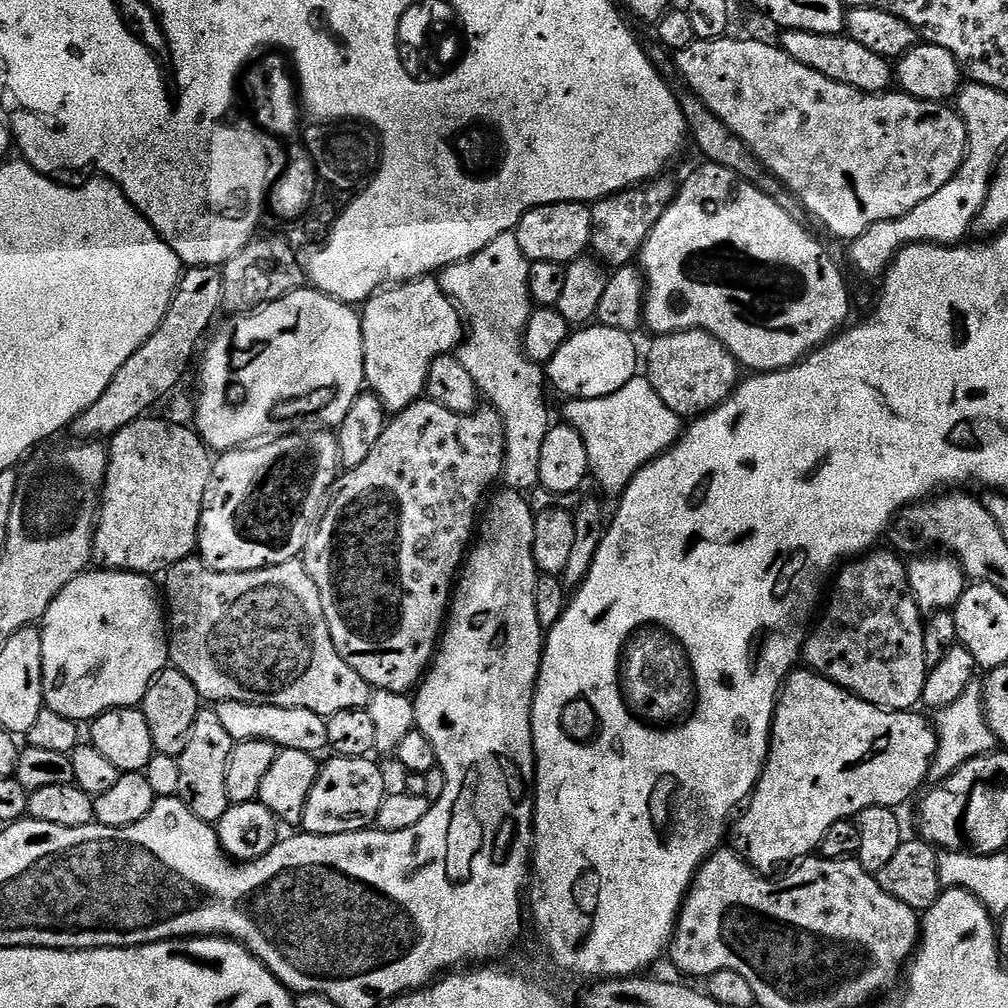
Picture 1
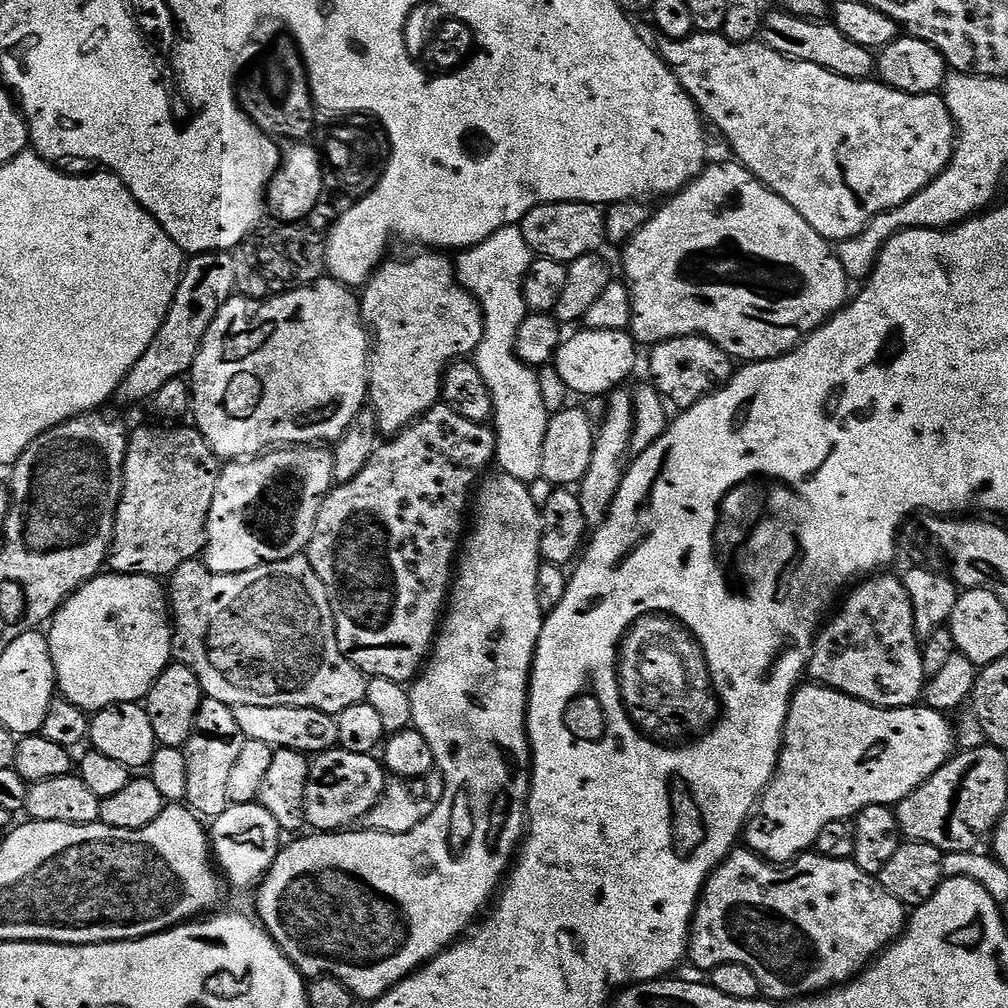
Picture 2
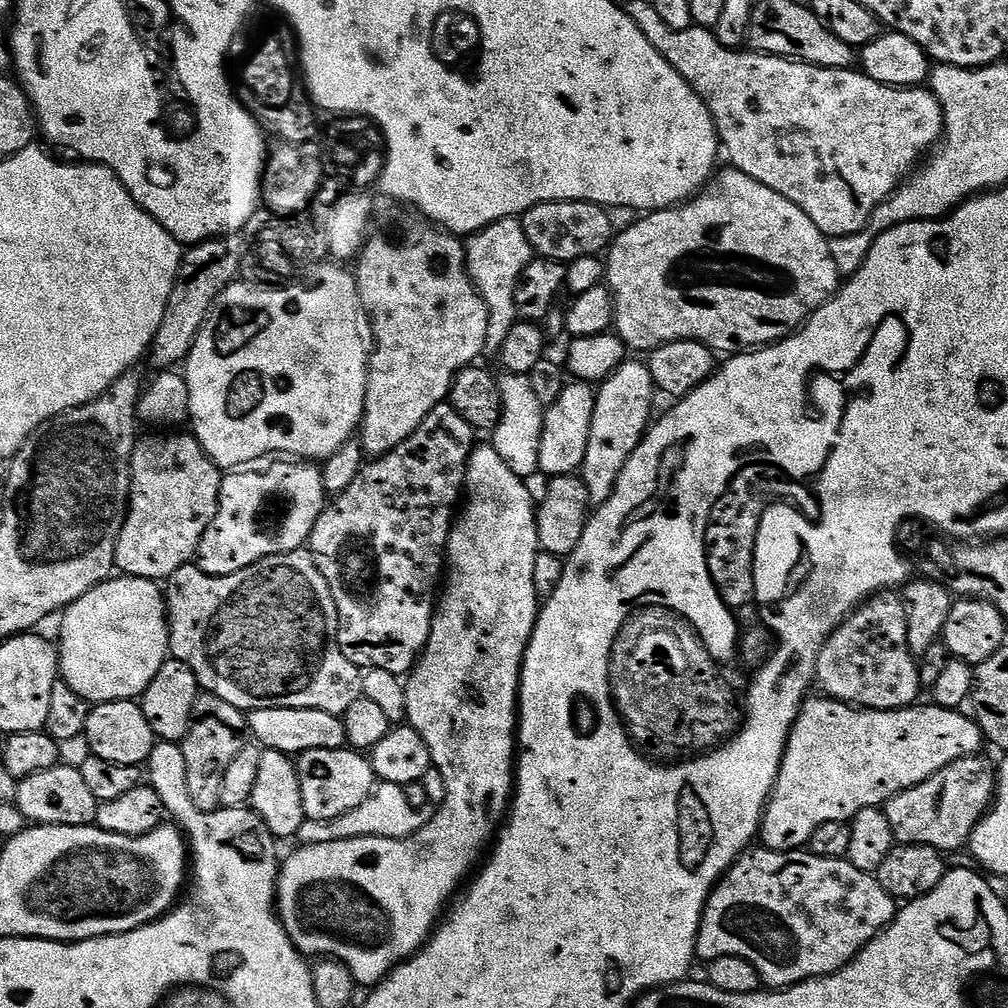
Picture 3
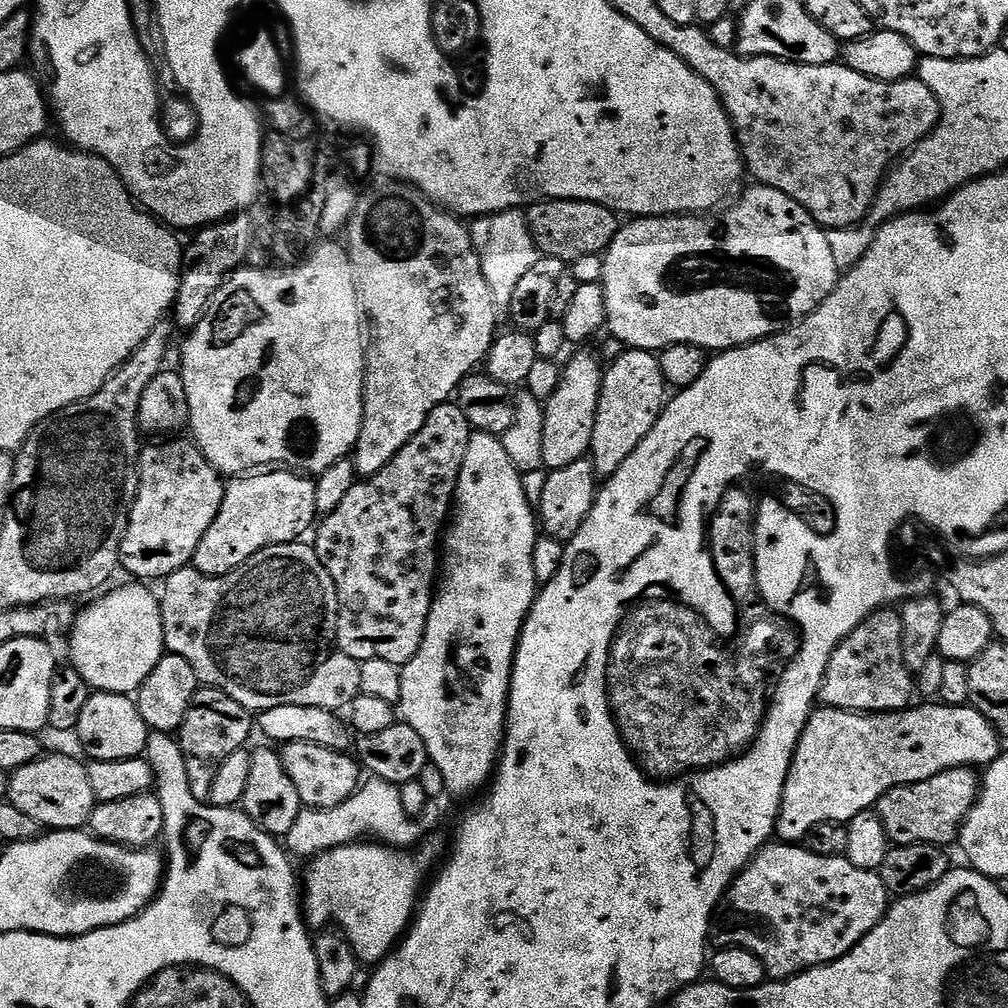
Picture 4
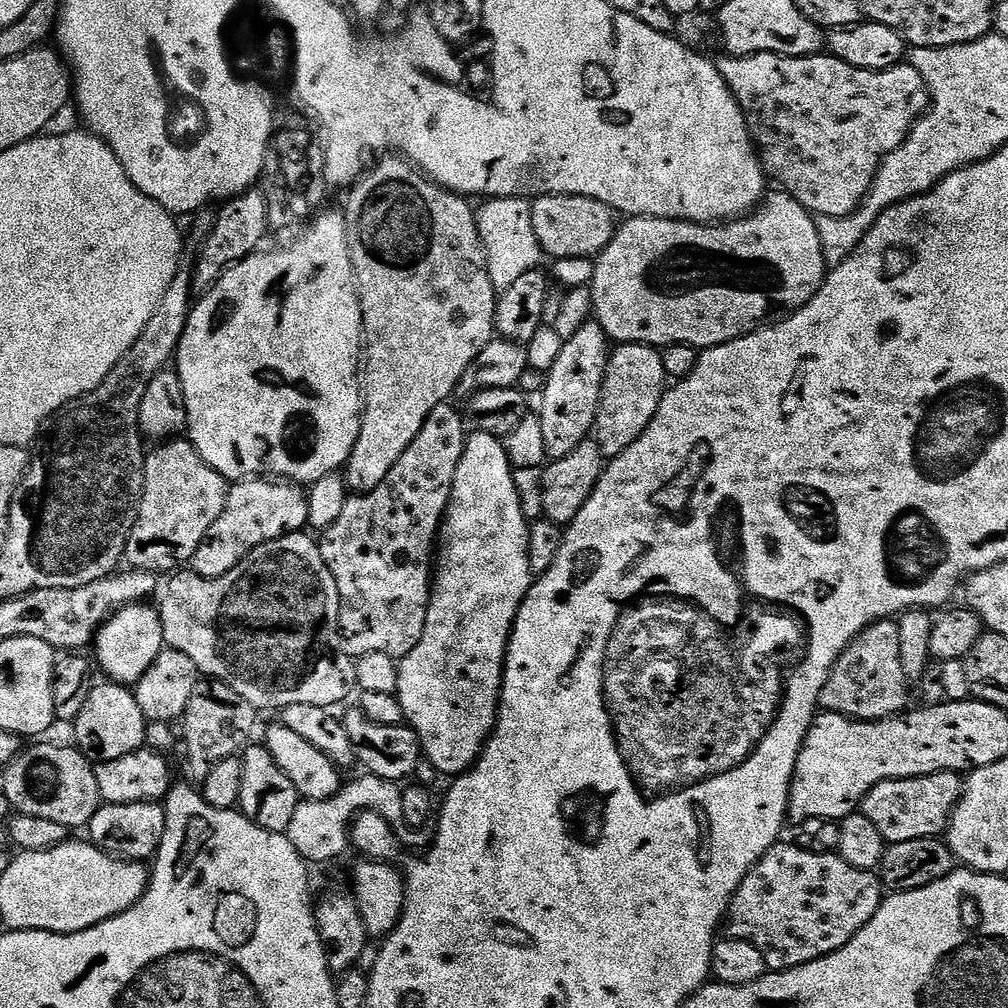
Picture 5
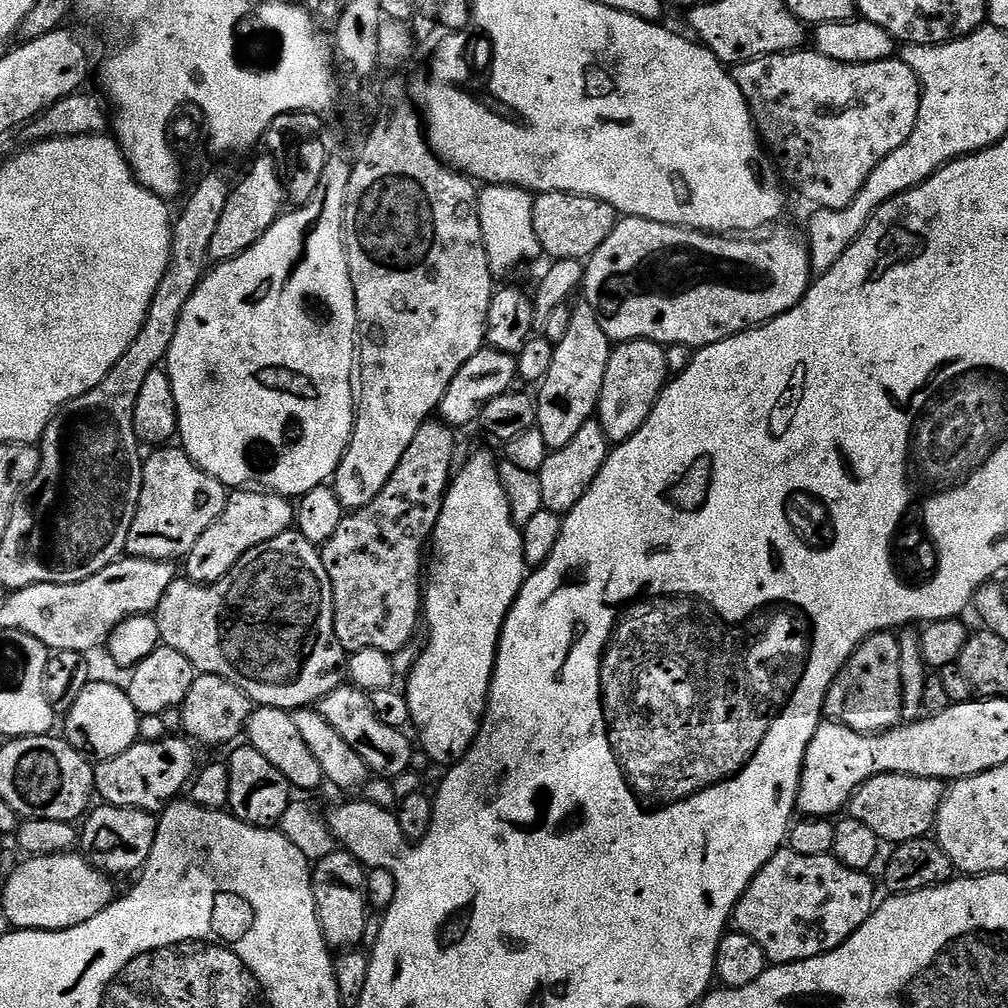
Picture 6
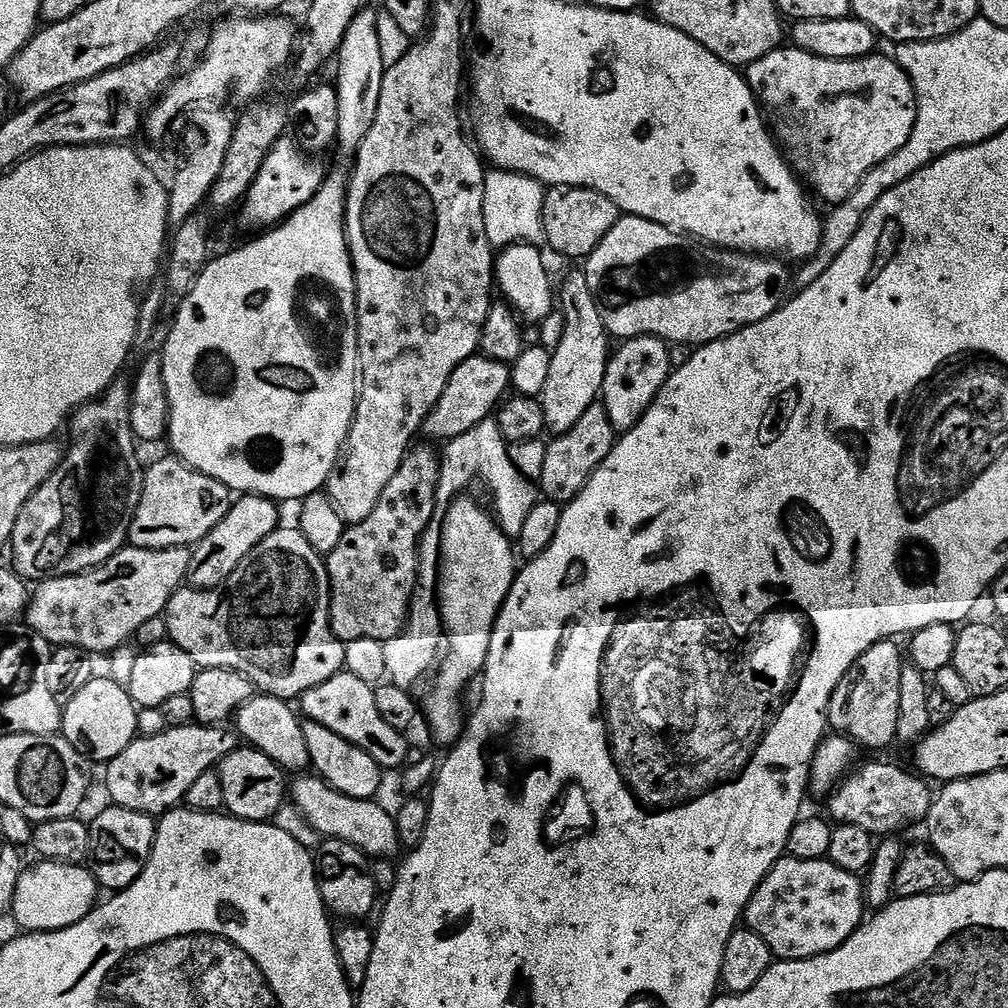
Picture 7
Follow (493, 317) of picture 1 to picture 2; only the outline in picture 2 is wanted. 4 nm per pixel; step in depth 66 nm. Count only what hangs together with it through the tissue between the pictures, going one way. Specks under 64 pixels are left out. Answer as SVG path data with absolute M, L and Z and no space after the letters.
M519 227L499 228L473 248L463 249L455 257L454 267L460 285L480 303L484 315L482 342L474 353L478 374L492 395L492 414L496 433L495 463L505 476L525 482L541 479L542 442L546 438L550 411L544 401L544 388L540 385L537 369L523 364L516 357L518 326L529 315L524 301L524 275L534 259L528 237Z

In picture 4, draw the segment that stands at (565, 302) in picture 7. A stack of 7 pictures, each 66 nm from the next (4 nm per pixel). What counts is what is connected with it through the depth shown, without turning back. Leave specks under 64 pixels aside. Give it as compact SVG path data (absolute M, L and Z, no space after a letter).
M576 350L564 368L564 377L556 384L552 397L544 404L542 426L543 467L551 470L570 466L570 462L585 459L592 451L594 418L598 414L598 398L602 379L602 364L588 350Z

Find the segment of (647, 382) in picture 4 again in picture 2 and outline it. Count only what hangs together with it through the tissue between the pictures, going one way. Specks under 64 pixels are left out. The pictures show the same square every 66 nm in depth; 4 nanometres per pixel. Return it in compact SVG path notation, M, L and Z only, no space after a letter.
M617 390L607 397L608 409L604 412L604 421L601 424L599 421L594 432L596 441L592 447L590 466L586 466L586 474L580 479L578 485L582 514L590 526L599 526L608 515L610 506L620 489L620 480L626 471L622 456L630 446L632 429L636 424L636 406L633 393L624 391Z

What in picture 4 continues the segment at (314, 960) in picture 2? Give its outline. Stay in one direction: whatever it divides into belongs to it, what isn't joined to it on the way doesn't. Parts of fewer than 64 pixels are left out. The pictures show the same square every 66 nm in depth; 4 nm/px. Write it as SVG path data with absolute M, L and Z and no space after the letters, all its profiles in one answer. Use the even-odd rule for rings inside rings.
M473 431L470 442L466 446L466 458L462 458L462 470L458 474L458 486L456 487L456 495L454 497L454 519L447 525L446 531L442 536L442 567L438 572L438 587L435 589L432 605L430 606L430 614L426 622L426 630L422 638L422 646L418 646L418 654L414 654L414 658L410 658L410 662L403 665L401 676L401 698L398 703L398 712L402 717L403 723L408 724L414 730L418 730L418 738L422 738L422 742L426 742L426 750L428 751L428 758L431 764L438 766L442 772L442 778L447 784L447 791L456 796L464 796L467 792L476 792L480 787L487 785L491 781L495 771L496 765L500 759L500 749L504 746L504 726L508 722L508 695L510 694L510 686L512 685L512 663L516 657L516 647L520 641L520 631L524 629L524 620L528 616L528 612L532 608L532 602L536 598L538 585L534 576L534 562L531 560L531 555L534 554L534 546L538 537L538 516L534 511L534 506L526 498L526 490L524 489L524 478L520 469L514 466L514 462L510 462L510 454L506 454L506 446L503 439L498 436L491 436L485 432ZM355 842L330 849L315 857L308 864L308 873L305 876L303 873L302 876L302 884L306 889L302 896L302 915L309 929L316 930L326 927L327 924L337 924L341 928L337 929L348 941L361 965L375 966L385 960L392 949L404 939L418 911L418 901L426 884L424 871L435 862L436 848L428 844L417 856L404 857L403 854L403 851L380 842Z

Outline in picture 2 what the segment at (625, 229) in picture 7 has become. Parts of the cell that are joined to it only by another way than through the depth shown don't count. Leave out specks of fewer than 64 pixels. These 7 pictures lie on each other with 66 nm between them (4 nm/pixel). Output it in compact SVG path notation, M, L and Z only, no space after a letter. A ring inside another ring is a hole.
M709 163L687 188L675 193L669 199L672 201L665 208L660 208L657 212L655 209L649 215L647 222L633 234L632 239L623 245L625 276L623 279L627 283L628 296L632 300L630 335L637 345L655 346L662 343L663 340L673 340L676 336L705 336L707 340L712 340L723 352L737 361L769 360L784 356L787 352L792 351L797 344L803 341L805 336L809 336L814 329L825 324L835 312L839 312L849 299L850 281L848 275L842 270L842 262L838 262L833 245L822 239L818 230L814 230L814 226L810 226L810 222L806 222L806 218L802 218L802 214L798 214L798 210L794 210L794 206L790 206L790 202L778 198L778 194L774 194L762 181L757 180L743 164L731 163ZM747 256L761 256L762 259L769 260L769 264L758 265L756 272L758 275L764 276L766 283L772 284L772 292L768 288L747 288L744 284L736 284L736 279L740 276L740 263Z

